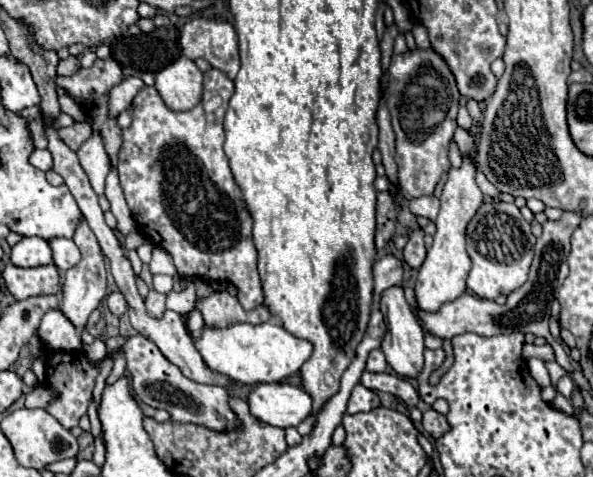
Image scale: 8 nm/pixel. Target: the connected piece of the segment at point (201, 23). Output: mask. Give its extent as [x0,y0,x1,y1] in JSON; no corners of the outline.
[180,17,238,79]

